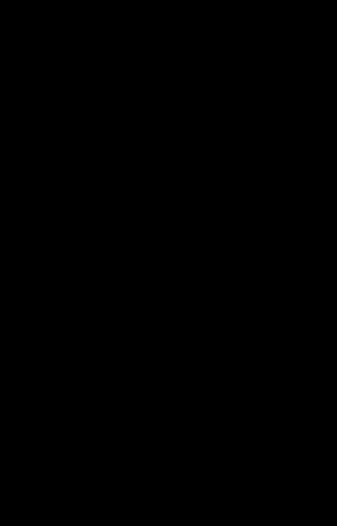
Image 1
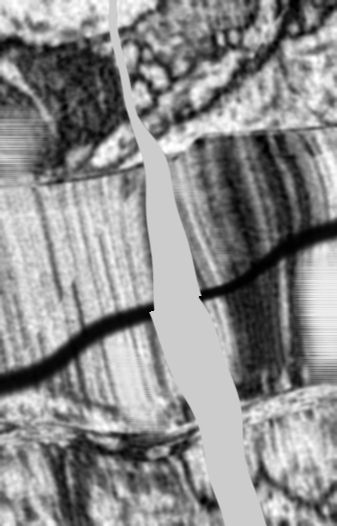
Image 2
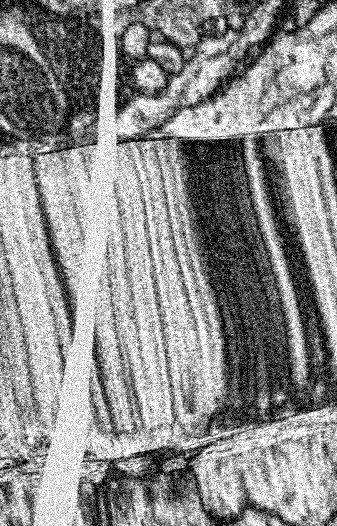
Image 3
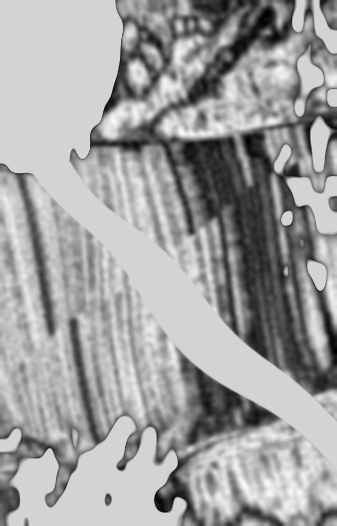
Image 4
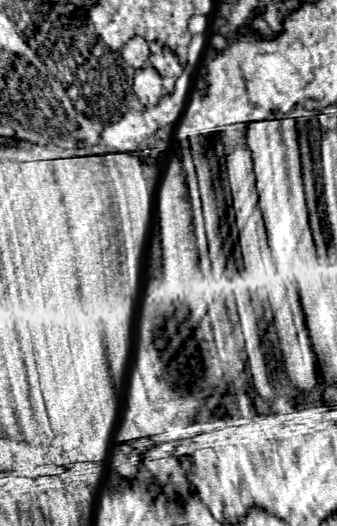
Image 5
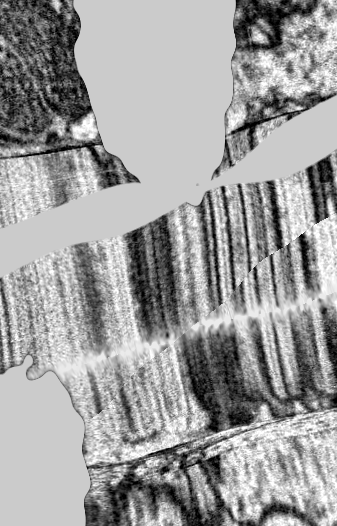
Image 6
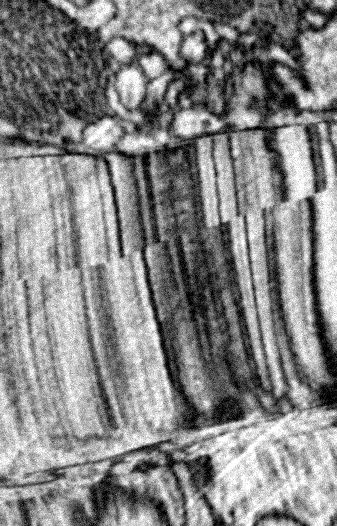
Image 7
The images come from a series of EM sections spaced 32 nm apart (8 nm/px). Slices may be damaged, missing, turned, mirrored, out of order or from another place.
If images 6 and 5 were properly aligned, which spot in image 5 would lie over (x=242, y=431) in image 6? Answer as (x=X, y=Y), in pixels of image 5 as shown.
(x=223, y=428)

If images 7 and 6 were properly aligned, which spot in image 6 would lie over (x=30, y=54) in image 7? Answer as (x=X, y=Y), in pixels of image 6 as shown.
(x=18, y=49)

